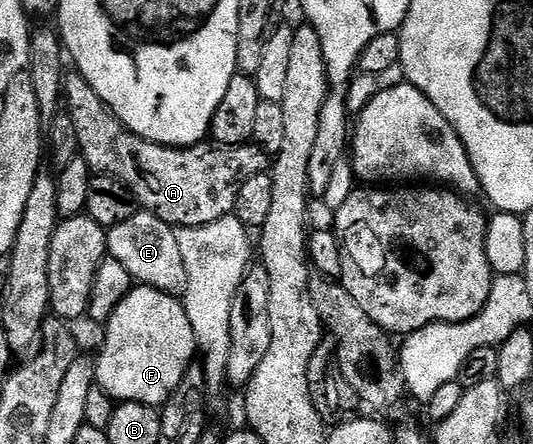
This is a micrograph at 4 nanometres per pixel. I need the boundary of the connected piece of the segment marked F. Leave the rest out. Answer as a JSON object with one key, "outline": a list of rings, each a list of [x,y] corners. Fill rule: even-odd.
{"outline":[[[147,285],[131,288],[120,307],[105,322],[106,342],[102,354],[96,357],[96,383],[115,402],[135,401],[161,407],[174,394],[190,366],[196,361],[196,346],[192,335],[192,323],[188,323],[186,306],[179,298]]]}

